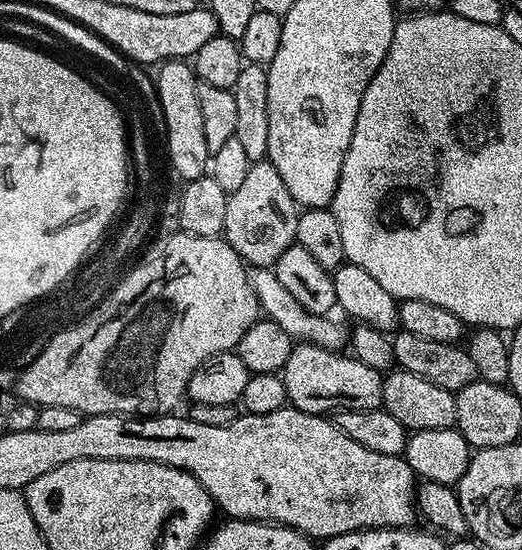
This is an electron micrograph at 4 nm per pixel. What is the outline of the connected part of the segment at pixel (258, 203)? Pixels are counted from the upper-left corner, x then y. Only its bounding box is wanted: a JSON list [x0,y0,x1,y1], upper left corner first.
[224,161,300,268]

